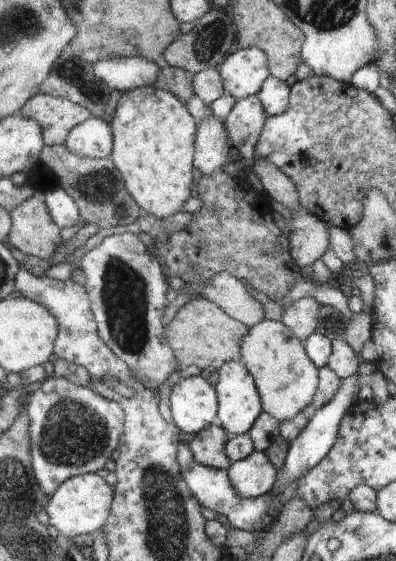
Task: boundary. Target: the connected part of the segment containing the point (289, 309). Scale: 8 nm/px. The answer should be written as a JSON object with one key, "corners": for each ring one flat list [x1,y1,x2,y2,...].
{"corners":[[308,295,285,307,281,320,301,341,305,341,319,328,321,308,322,305]]}

